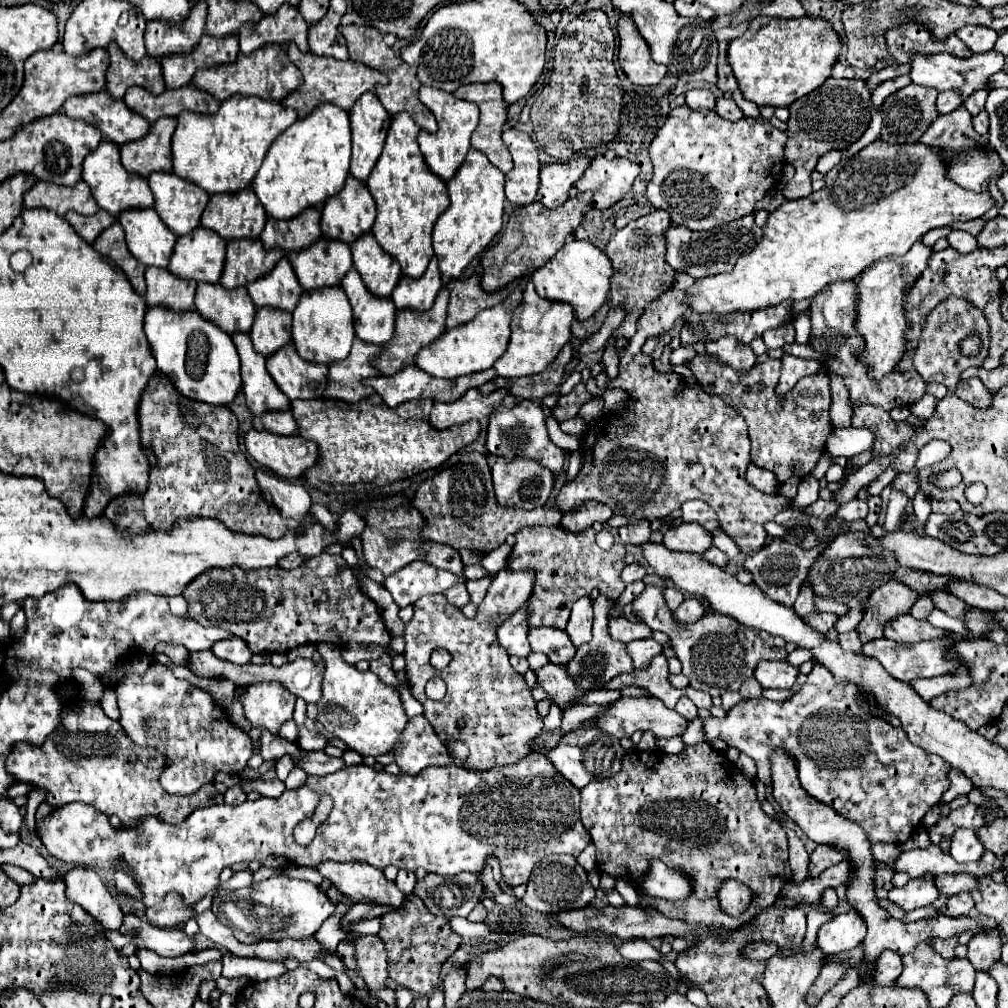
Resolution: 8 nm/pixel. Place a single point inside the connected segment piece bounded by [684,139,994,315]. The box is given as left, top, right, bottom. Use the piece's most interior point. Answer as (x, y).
(879, 202)

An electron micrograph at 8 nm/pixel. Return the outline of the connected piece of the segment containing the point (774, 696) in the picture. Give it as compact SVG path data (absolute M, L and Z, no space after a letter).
M764 689L763 697L769 700L783 701L792 697L794 693L793 689Z

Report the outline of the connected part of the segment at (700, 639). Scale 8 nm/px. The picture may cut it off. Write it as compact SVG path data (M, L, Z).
M646 587L646 591L632 603L632 613L636 613L648 627L662 631L670 637L672 649L682 663L682 673L690 679L690 685L706 691L710 695L722 695L724 691L738 691L742 681L754 673L754 667L762 659L786 661L786 641L772 637L770 633L760 633L756 629L744 629L744 625L724 617L722 613L710 611L698 621L698 625L684 625L674 619L664 603L662 589Z

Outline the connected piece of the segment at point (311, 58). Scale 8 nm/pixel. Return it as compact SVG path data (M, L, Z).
M298 53L298 57L292 57L294 65L302 71L302 77L304 77L304 83L292 91L282 103L286 107L294 107L298 111L298 117L304 119L316 105L328 101L328 103L334 103L346 111L350 111L350 107L354 105L354 101L364 93L364 91L370 91L374 89L376 83L388 83L386 75L382 75L380 71L376 69L368 69L368 65L364 63L358 63L358 61L338 61L334 57L320 57L320 55L314 55L314 53Z

